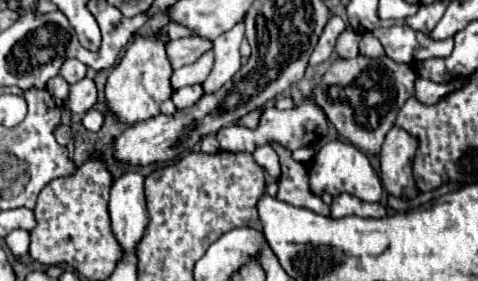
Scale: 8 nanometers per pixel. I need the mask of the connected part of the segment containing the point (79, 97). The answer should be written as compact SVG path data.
M81 79L79 83L71 85L69 95L65 99L65 109L73 111L73 113L87 113L97 101L97 89L95 83L91 79Z

